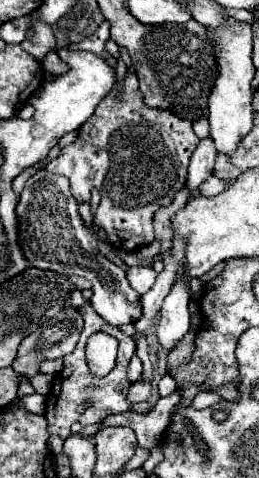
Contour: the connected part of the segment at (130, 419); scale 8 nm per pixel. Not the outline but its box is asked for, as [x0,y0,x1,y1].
[99,391,181,449]

